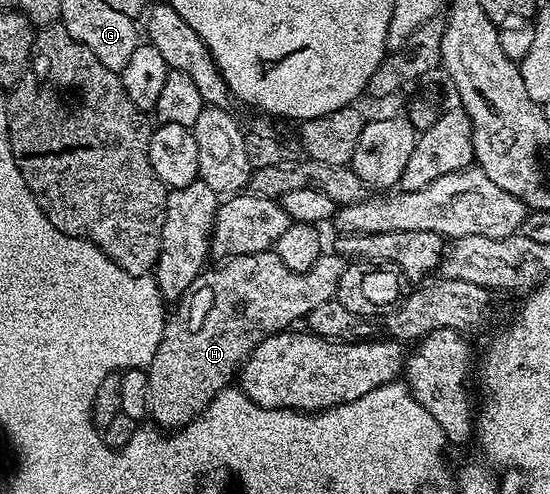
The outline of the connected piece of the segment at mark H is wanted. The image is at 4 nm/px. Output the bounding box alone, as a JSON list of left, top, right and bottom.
[146,249,345,432]

